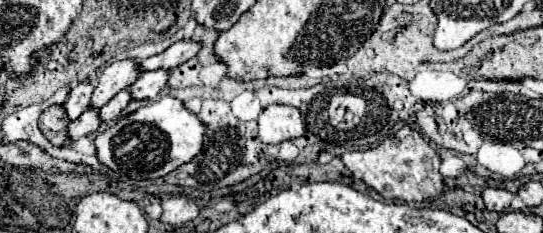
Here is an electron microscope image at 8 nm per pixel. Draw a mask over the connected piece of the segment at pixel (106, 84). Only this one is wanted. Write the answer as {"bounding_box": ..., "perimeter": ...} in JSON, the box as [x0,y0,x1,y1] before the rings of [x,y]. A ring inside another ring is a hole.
{"bounding_box":[89,60,139,108],"perimeter":[[[121,60],[105,66],[103,72],[99,74],[89,108],[105,106],[119,90],[129,88],[137,80],[137,76],[139,76],[139,66],[135,60]]]}

